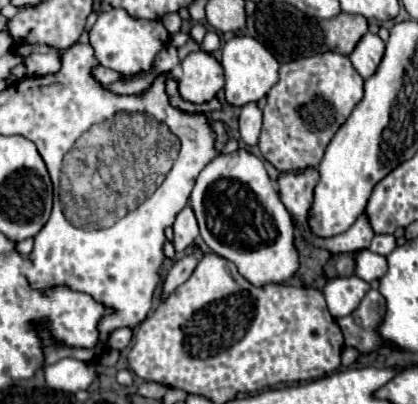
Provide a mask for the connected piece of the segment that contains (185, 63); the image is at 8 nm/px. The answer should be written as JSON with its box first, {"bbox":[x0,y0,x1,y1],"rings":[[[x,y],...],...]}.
{"bbox":[179,51,223,103],"rings":[[[195,51],[181,61],[179,93],[183,99],[193,103],[209,101],[217,95],[223,83],[223,67],[211,53]]]}

